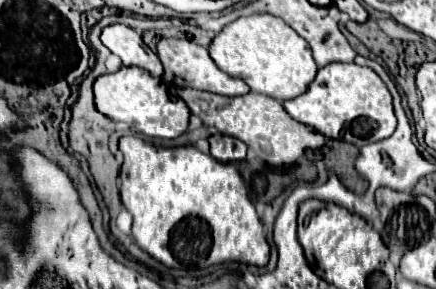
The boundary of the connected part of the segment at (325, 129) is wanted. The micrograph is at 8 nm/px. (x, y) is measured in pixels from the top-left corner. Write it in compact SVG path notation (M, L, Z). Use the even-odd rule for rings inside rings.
M329 63L321 67L307 91L295 99L283 101L283 107L293 119L321 131L325 137L341 139L357 147L389 137L397 125L391 93L385 83L373 69L355 63Z

